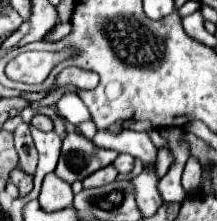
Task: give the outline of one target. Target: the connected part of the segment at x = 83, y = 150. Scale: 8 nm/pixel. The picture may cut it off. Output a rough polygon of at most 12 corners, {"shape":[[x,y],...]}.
{"shape":[[67,133],[55,173],[81,181],[111,165],[117,151]]}

